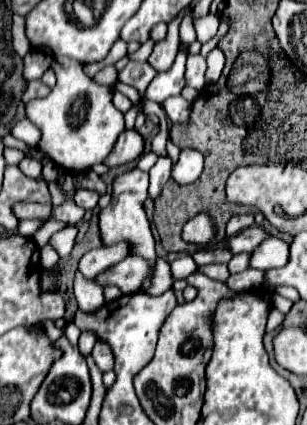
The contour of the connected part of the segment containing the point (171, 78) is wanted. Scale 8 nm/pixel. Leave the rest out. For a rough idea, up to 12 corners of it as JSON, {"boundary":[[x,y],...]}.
{"boundary":[[179,50],[173,66],[159,72],[147,98],[163,104],[185,88],[187,53]]}

